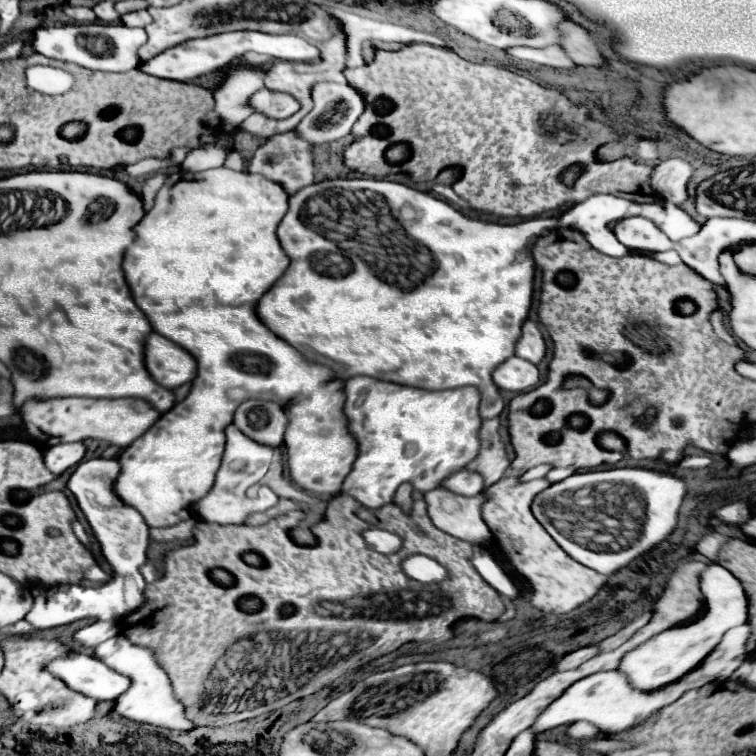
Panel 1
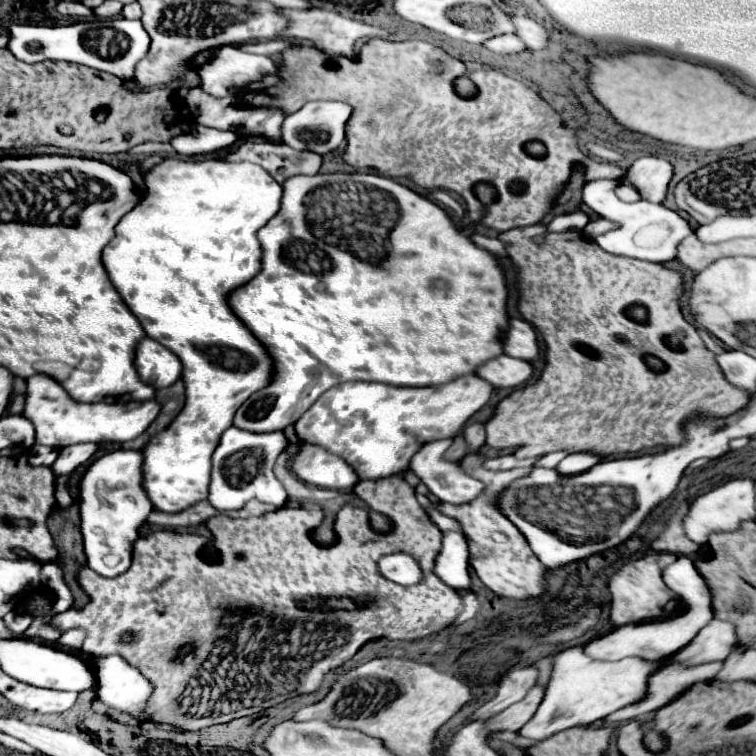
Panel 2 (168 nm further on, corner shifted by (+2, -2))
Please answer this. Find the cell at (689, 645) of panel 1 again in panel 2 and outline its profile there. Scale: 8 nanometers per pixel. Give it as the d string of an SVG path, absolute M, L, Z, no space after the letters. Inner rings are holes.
M680 556L676 564L668 566L664 570L664 582L668 582L668 588L672 588L682 604L684 604L684 614L666 618L666 620L656 620L656 622L644 622L644 626L620 626L612 630L610 634L592 640L590 644L584 646L584 654L598 658L598 660L622 660L622 658L642 658L648 662L662 662L688 646L696 634L712 622L714 618L714 608L712 608L712 590L706 582L706 578L700 574L696 564L688 556Z

